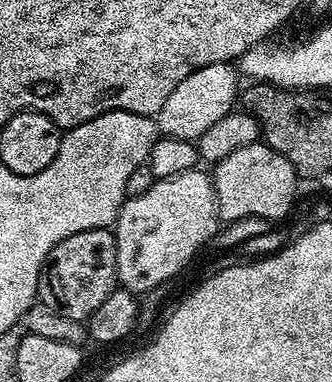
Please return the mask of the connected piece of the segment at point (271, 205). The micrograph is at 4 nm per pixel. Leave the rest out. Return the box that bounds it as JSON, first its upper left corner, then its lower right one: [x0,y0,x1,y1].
[212,142,299,222]

